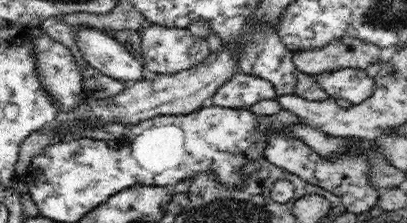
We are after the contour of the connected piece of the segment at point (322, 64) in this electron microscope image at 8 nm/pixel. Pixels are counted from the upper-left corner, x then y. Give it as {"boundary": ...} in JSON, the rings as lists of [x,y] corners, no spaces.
{"boundary":[[[354,36],[335,40],[323,48],[297,50],[293,52],[295,69],[306,74],[321,74],[341,68],[360,68],[380,63],[381,47],[363,42]]]}

